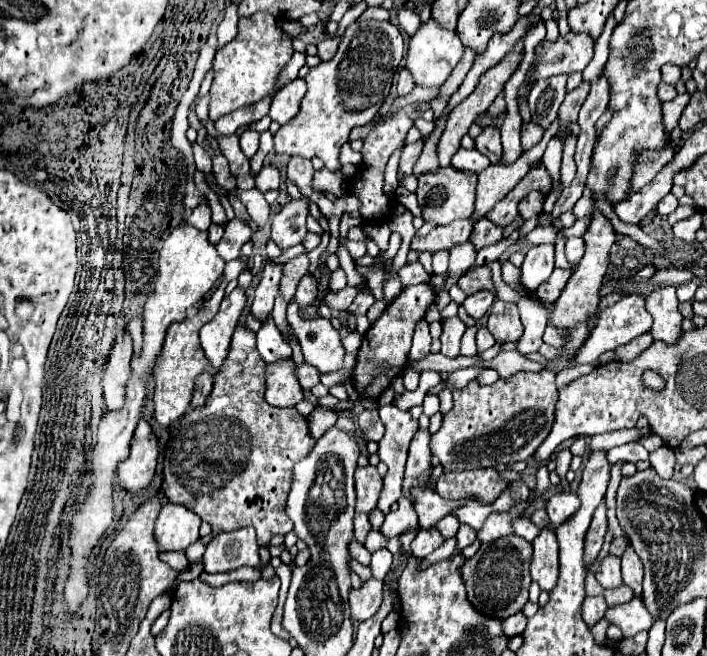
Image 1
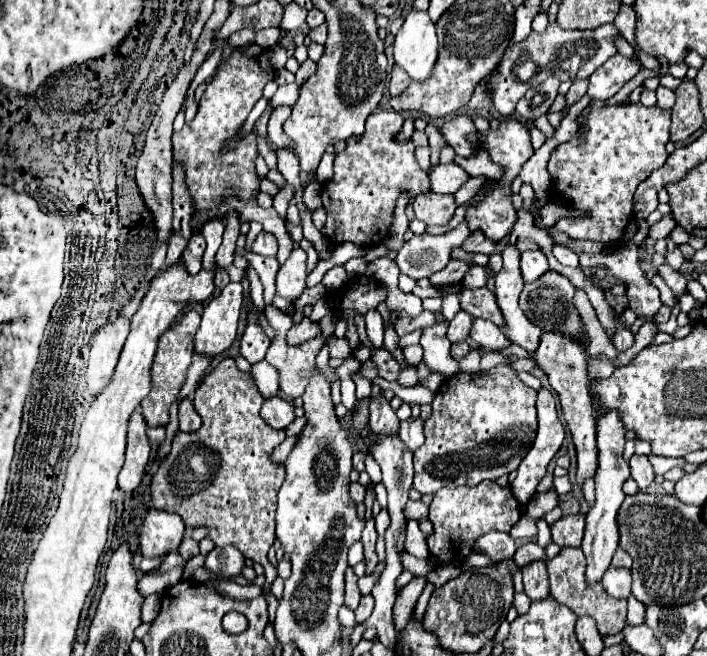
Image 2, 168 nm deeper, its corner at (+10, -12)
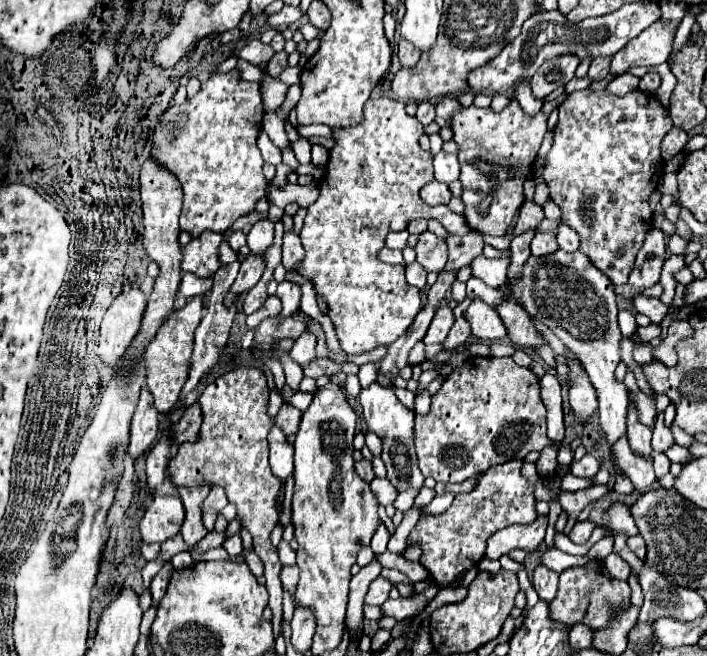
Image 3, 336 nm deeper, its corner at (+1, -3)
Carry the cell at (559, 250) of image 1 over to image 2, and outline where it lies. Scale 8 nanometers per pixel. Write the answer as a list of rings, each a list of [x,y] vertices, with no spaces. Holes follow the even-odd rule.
[[[621,54],[613,56],[609,64],[603,64],[589,78],[587,94],[593,100],[609,100],[613,94],[621,90],[625,82],[629,82],[641,70],[639,58],[625,58]]]

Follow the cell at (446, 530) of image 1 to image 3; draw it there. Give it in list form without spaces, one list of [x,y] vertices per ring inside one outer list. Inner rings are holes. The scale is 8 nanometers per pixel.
[[[452,493],[436,495],[436,497],[432,499],[432,503],[430,503],[430,505],[426,505],[426,507],[422,509],[422,513],[420,513],[420,515],[440,515],[440,513],[444,513],[444,511],[450,507],[452,499],[454,499],[454,495],[452,495]]]

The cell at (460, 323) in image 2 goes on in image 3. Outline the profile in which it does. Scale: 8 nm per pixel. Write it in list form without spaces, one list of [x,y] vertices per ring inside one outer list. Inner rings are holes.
[[[458,317],[454,327],[450,329],[446,341],[444,341],[444,349],[456,349],[458,345],[466,343],[470,337],[470,323],[466,323],[464,317]]]

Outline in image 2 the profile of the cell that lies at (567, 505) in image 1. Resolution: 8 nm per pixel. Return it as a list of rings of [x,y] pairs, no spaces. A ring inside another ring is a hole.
[[[585,514],[563,516],[559,522],[551,526],[553,542],[561,548],[577,548],[581,546],[583,530],[585,530]]]

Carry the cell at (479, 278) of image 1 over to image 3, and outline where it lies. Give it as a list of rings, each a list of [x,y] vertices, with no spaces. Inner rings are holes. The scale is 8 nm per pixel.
[[[502,301],[494,309],[502,317],[506,329],[508,329],[508,339],[514,345],[518,345],[518,347],[532,347],[532,349],[538,351],[538,345],[542,343],[542,335],[534,329],[534,325],[530,323],[528,313],[518,303]]]

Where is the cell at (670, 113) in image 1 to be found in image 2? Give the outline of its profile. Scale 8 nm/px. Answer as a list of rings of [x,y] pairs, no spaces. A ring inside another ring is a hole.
[[[639,102],[629,104],[629,106],[587,106],[579,116],[577,116],[577,134],[569,140],[559,144],[549,162],[547,170],[553,182],[553,188],[559,192],[563,202],[571,210],[581,210],[583,216],[565,216],[557,220],[555,228],[569,234],[571,238],[577,240],[591,240],[591,242],[601,242],[601,244],[623,244],[625,228],[633,222],[633,194],[637,186],[657,168],[661,168],[667,160],[667,150],[665,144],[669,142],[669,110],[661,110],[657,106],[647,108]],[[583,126],[587,132],[583,134]]]

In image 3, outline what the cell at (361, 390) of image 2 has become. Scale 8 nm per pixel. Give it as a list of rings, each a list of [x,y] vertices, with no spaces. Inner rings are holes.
[[[376,381],[370,387],[362,389],[358,399],[362,405],[368,431],[376,433],[382,439],[382,461],[388,469],[390,483],[406,483],[406,489],[416,489],[416,491],[422,489],[424,477],[418,471],[418,457],[414,451],[414,411],[398,401],[394,389],[382,387]]]

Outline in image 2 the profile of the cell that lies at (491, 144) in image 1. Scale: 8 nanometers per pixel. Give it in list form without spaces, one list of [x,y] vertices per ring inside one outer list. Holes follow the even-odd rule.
[[[459,114],[459,116],[453,116],[451,120],[447,120],[439,132],[443,134],[447,146],[451,146],[455,150],[455,154],[463,156],[463,158],[469,158],[475,154],[475,146],[465,138],[469,136],[469,132],[477,132],[471,118],[467,114]]]

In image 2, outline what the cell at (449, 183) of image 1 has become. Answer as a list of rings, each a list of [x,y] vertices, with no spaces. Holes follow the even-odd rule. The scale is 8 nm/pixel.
[[[435,192],[417,196],[411,206],[415,210],[417,220],[425,222],[427,226],[445,226],[457,208],[451,194],[435,194]]]

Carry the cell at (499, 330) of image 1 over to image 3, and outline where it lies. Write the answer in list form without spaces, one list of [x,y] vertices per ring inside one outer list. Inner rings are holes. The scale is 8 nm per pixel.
[[[474,299],[468,305],[468,309],[464,311],[464,317],[468,319],[468,323],[472,327],[472,335],[478,339],[500,341],[506,337],[506,327],[504,327],[502,319],[498,317],[498,313],[480,299]]]

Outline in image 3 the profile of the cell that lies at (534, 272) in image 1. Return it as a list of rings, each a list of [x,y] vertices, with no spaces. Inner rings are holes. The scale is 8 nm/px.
[[[536,233],[532,239],[532,255],[534,257],[542,257],[542,255],[550,255],[558,249],[556,243],[556,235],[554,233]]]

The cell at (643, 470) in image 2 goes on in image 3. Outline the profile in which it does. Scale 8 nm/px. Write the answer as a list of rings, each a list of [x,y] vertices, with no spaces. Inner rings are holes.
[[[634,403],[630,405],[630,411],[628,411],[628,443],[630,443],[630,449],[640,455],[642,459],[652,459],[652,429],[648,429],[646,425],[638,423],[638,417],[636,417],[636,409],[634,409]]]

